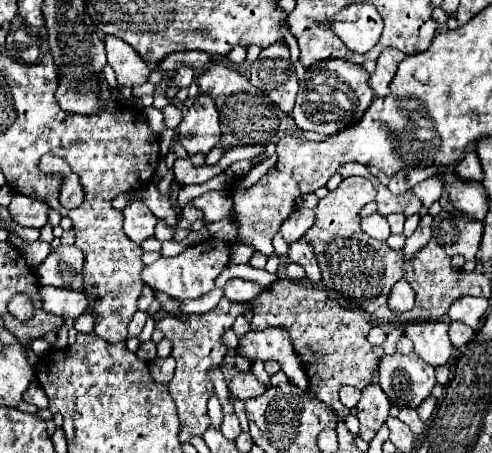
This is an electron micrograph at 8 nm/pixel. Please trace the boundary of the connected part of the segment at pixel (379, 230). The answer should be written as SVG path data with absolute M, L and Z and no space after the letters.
M377 211L371 213L371 215L367 215L367 217L363 217L361 229L363 229L363 233L367 233L369 237L379 239L379 241L385 241L391 235L387 219L381 213L377 213Z

